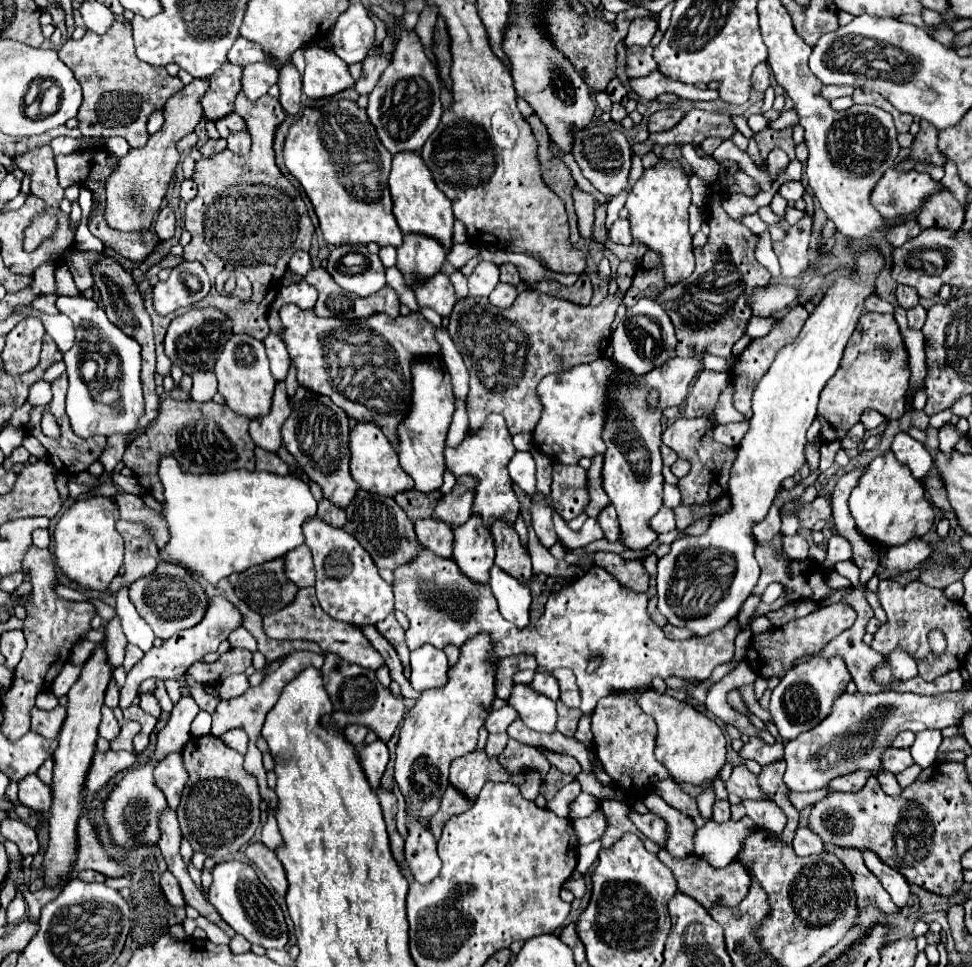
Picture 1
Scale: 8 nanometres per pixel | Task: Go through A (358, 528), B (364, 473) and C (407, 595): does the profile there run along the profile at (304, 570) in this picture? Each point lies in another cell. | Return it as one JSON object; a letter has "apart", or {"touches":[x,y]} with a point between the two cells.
{"A":"apart","B":"apart","C":"apart"}

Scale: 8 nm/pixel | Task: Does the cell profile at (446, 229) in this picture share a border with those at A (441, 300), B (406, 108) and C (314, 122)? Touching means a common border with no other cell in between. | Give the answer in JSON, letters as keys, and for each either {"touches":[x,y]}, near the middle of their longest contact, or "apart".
{"A":"apart","B":{"touches":[406,151]},"C":{"touches":[391,197]}}

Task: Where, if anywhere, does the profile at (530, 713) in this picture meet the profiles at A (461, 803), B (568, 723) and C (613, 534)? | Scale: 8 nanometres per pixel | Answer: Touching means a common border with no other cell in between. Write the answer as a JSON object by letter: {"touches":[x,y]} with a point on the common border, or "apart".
{"A":"apart","B":{"touches":[557,715]},"C":"apart"}

